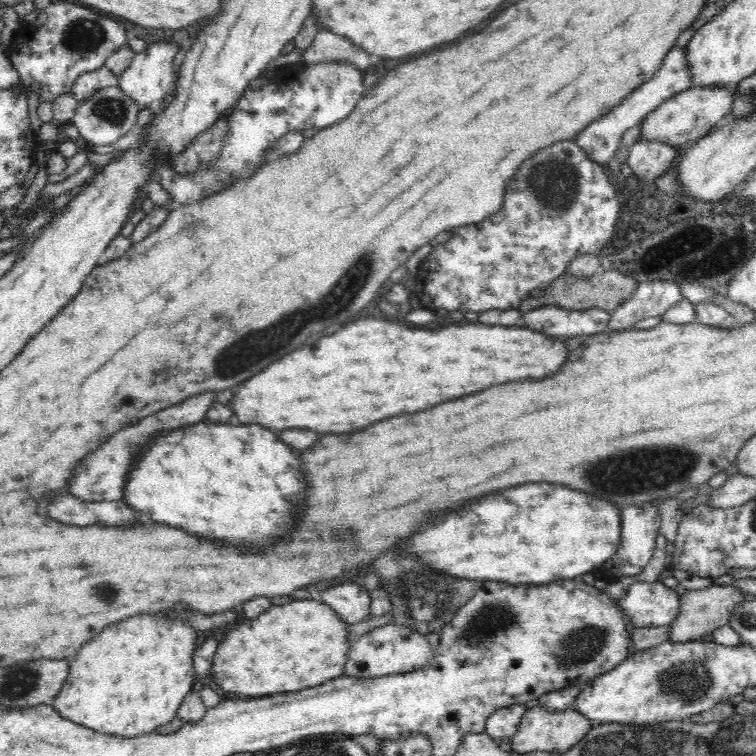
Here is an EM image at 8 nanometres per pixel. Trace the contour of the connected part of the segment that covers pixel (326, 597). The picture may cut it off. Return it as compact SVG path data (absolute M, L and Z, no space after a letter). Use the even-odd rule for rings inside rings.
M342 583L329 587L316 595L318 600L327 604L348 625L370 618L370 593L359 584Z

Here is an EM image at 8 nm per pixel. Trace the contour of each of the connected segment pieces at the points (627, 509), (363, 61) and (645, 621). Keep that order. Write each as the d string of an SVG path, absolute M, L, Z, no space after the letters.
M645 502L640 506L624 506L620 509L620 546L616 554L607 560L604 568L598 568L598 576L605 580L616 580L621 575L634 576L640 574L644 567L652 560L656 543L660 539L661 518L658 509L651 502Z
M321 30L316 34L312 46L304 50L301 57L304 64L314 64L326 61L340 61L354 64L363 72L370 71L370 64L375 64L375 58L360 50L360 46L348 42L348 38L340 38L340 34L332 34L330 30Z
M637 582L625 590L625 595L616 600L626 623L631 628L668 626L679 617L680 595L665 584L656 582Z

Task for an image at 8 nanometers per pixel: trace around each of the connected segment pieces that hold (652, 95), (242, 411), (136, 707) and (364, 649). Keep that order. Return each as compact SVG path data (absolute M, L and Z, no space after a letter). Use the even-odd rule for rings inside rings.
M674 46L668 52L662 62L662 66L656 71L648 82L636 87L618 106L615 106L608 114L604 114L595 122L592 122L584 131L577 134L576 141L584 153L588 154L596 164L607 164L614 157L622 145L622 136L628 129L641 125L646 116L656 110L663 102L672 98L675 94L692 87L692 73L686 59L686 47Z
M360 318L346 328L320 338L314 346L294 350L286 358L272 362L266 370L252 376L238 388L230 405L238 423L245 425L272 426L276 430L306 428L322 434L354 432L370 426L372 422L428 410L440 402L476 394L498 384L552 376L566 362L568 350L564 341L516 326L466 324L442 330L412 330L380 318Z
M134 616L124 622L108 626L98 638L88 642L76 658L70 660L70 672L62 690L52 700L54 710L60 716L100 732L116 734L122 738L134 738L140 734L154 732L160 726L176 718L184 697L194 689L193 656L198 636L180 618L158 618L158 616Z
M384 624L369 630L351 643L343 672L356 678L380 678L393 674L404 674L427 665L432 660L434 652L435 650L424 634L405 625Z

